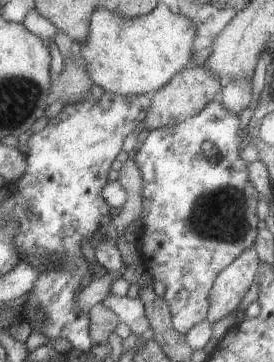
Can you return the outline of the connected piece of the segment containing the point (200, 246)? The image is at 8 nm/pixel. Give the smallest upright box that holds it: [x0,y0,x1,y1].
[124,102,258,335]

